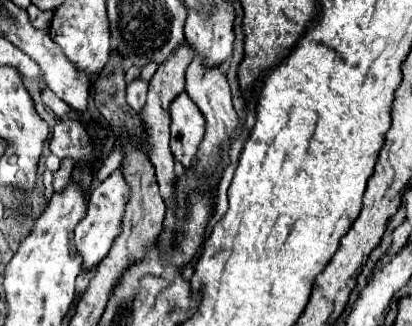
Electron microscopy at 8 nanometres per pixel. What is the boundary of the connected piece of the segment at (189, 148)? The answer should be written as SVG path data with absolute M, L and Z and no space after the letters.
M180 93L170 105L170 151L174 159L190 169L198 145L204 137L204 117L186 93Z

